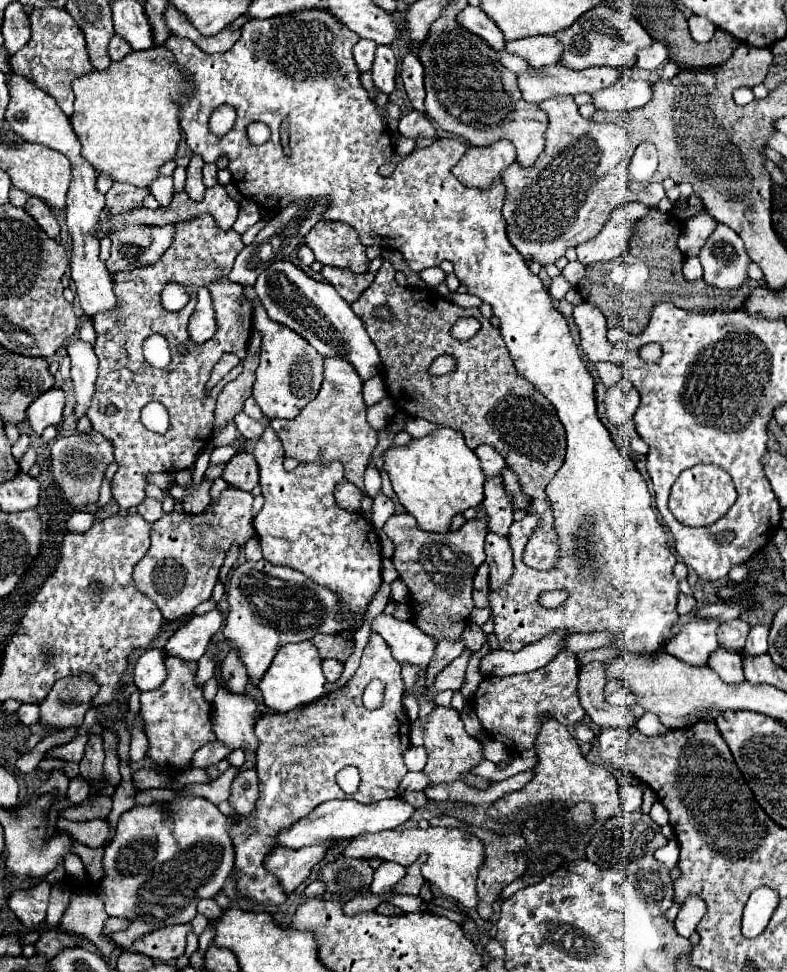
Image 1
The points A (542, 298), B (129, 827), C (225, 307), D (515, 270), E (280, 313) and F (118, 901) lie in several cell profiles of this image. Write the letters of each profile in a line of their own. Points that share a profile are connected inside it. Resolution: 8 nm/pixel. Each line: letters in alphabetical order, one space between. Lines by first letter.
A D
B F
C
E

